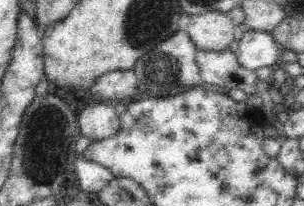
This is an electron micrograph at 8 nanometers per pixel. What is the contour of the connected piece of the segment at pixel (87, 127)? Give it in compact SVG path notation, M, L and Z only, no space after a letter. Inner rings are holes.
M93 102L81 106L79 111L78 134L94 141L108 139L119 132L121 127L120 116L112 103Z

